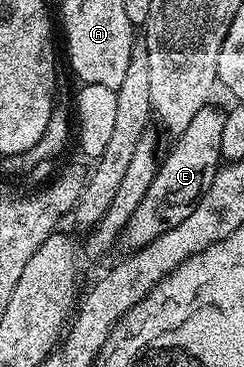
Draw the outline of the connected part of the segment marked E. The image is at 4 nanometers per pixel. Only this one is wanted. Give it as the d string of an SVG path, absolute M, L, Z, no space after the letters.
M209 102L194 114L190 126L182 130L180 136L171 141L172 149L160 162L154 182L150 182L150 190L146 190L146 198L138 202L138 208L126 222L122 240L129 244L129 249L135 250L154 242L166 230L174 230L178 222L186 222L190 214L194 214L194 206L210 190L210 182L214 182L216 171L222 167L220 147L222 146L222 129L226 127L225 109L215 108L215 103Z

